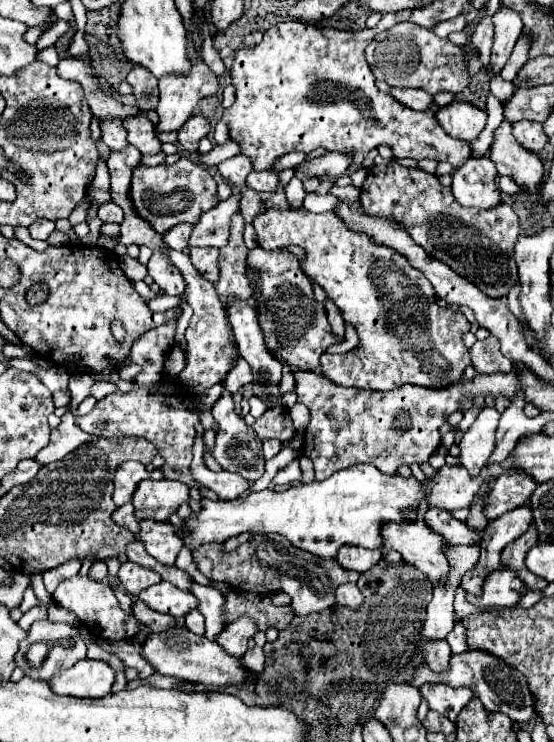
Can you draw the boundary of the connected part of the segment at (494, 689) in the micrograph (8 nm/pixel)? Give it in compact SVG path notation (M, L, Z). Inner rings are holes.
M465 650L461 654L451 654L449 672L441 672L441 674L429 670L429 666L425 666L425 664L417 666L415 672L413 672L413 678L409 680L409 684L413 684L413 686L419 688L419 686L423 686L427 682L429 684L443 682L443 684L449 684L453 688L459 688L459 686L473 688L475 696L483 702L483 706L487 710L491 710L491 712L503 712L503 714L507 714L517 724L523 724L529 718L533 718L533 696L529 692L525 676L519 670L503 664L499 658L495 658L489 652Z

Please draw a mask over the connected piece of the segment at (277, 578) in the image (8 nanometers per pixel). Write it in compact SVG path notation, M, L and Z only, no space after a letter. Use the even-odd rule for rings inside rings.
M255 536L251 542L237 546L233 552L223 552L223 558L221 558L221 544L201 546L201 550L193 550L193 560L207 578L215 582L231 584L243 592L289 594L293 598L293 610L297 616L307 616L333 606L337 586L343 582L357 582L361 576L357 572L343 570L337 560L325 560L305 550L297 550L297 554L291 554L295 550L287 550L287 548L265 550L267 546L269 546L269 540L265 536Z

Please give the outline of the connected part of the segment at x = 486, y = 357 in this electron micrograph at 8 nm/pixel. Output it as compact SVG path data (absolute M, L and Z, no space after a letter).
M493 336L475 342L469 348L469 352L471 352L471 364L481 374L509 374L509 370L513 370L511 362L499 352L499 342Z

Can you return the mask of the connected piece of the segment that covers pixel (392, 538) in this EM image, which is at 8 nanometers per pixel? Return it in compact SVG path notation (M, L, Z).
M421 518L413 524L391 522L381 534L385 534L385 550L399 552L405 562L419 568L433 584L443 584L447 580L449 564L443 554L447 542L429 530Z

